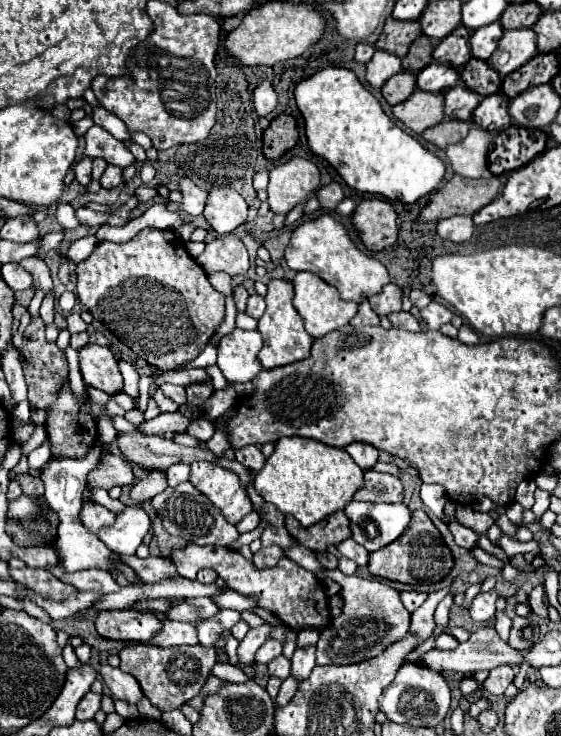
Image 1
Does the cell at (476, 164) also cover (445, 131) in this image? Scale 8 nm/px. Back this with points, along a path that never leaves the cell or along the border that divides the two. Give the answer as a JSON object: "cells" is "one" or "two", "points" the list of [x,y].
{"cells":"two","points":[[445,151],[445,149],[448,146],[461,142],[468,135],[468,132],[470,131],[470,128],[473,125]]}

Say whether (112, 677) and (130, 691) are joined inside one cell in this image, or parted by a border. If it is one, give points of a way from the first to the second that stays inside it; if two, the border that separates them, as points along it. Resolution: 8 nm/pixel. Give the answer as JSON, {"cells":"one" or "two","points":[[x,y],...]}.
{"cells":"one","points":[[122,681]]}

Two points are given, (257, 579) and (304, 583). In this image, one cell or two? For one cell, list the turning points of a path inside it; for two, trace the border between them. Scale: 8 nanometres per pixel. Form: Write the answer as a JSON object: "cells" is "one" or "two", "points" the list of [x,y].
{"cells":"one","points":[[273,586]]}

